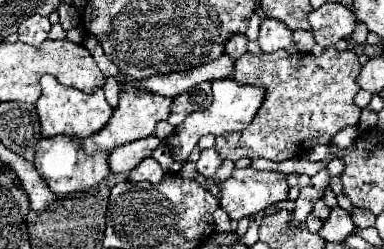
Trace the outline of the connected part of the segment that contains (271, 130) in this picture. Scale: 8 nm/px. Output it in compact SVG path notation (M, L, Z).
M326 47L322 55L282 51L254 55L246 51L234 63L232 79L240 85L262 87L264 103L244 131L216 137L218 155L230 161L238 161L240 157L284 161L302 157L316 145L328 145L338 131L360 121L360 107L354 103L354 95L360 91L356 85L360 69L354 51L338 51L336 47Z

